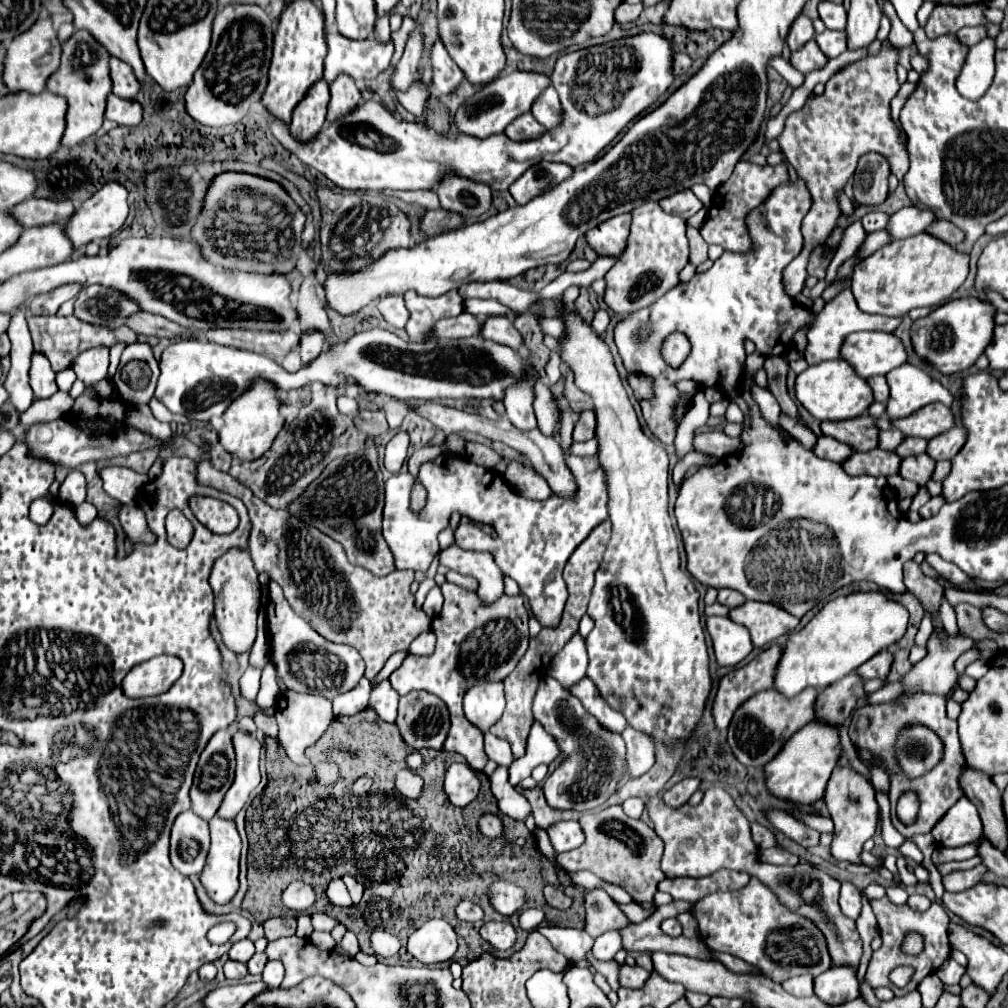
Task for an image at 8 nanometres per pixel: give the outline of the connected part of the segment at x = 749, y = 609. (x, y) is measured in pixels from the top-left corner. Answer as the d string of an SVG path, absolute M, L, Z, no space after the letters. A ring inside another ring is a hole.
M746 601L744 605L730 611L730 619L734 623L740 623L748 627L752 635L752 643L756 647L764 647L778 637L794 631L800 623L798 617L790 615L782 607L776 607L772 603L758 603L758 601Z

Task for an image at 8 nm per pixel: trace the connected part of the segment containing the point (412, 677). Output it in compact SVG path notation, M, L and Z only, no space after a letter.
M444 583L440 589L444 595L444 607L432 621L432 631L436 635L434 653L410 655L410 657L406 657L408 651L394 653L390 661L382 667L382 671L372 679L372 687L380 685L390 677L390 683L398 695L406 695L410 691L422 689L440 697L448 705L450 723L452 723L448 737L444 741L444 751L460 753L462 757L466 757L472 769L480 771L486 763L482 733L464 717L462 697L466 689L470 689L472 685L504 681L514 671L514 667L518 665L518 661L528 649L530 615L520 595L518 597L504 595L500 597L500 601L492 605L484 605L470 589L464 589L460 585Z

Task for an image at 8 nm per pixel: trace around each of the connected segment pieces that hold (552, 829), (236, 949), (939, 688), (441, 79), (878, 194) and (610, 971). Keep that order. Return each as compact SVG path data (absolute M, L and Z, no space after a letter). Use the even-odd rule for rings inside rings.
M558 821L548 827L548 837L556 853L576 849L584 841L584 833L576 821Z
M240 939L240 941L236 941L236 943L230 947L228 955L230 955L230 959L234 959L234 961L246 963L246 961L254 955L254 943L252 943L250 939Z
M932 633L928 641L928 655L920 663L916 663L912 671L902 679L906 691L932 691L938 695L946 695L958 677L954 671L954 661L972 645L974 641L964 635L940 641Z
M440 41L434 43L432 47L432 69L434 69L434 87L440 95L450 95L452 91L456 91L464 79L464 75L460 73L458 65L448 57L448 51L444 49L444 45Z
M866 153L856 169L854 195L862 205L880 205L888 193L890 163L880 153Z
M588 955L588 961L594 965L598 973L602 973L612 989L618 989L618 965L616 963L602 963L602 961L592 961L592 955Z

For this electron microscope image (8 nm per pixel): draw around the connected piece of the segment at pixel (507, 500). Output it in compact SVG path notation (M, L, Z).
M570 455L566 457L566 465L574 475L576 493L572 497L552 493L546 501L534 501L514 493L508 483L494 485L498 479L496 475L490 475L488 469L464 457L436 457L422 463L418 473L420 481L428 489L428 503L418 513L412 513L408 505L410 487L413 487L415 479L408 472L394 473L386 481L382 527L396 567L426 571L434 559L434 543L438 533L448 527L450 515L458 511L474 523L484 521L496 527L498 537L492 539L494 545L488 553L492 553L496 565L520 585L520 591L528 597L532 613L538 617L538 621L544 627L556 625L568 599L562 569L572 551L588 537L588 533L600 525L600 521L608 519L604 473L596 455L584 459Z

